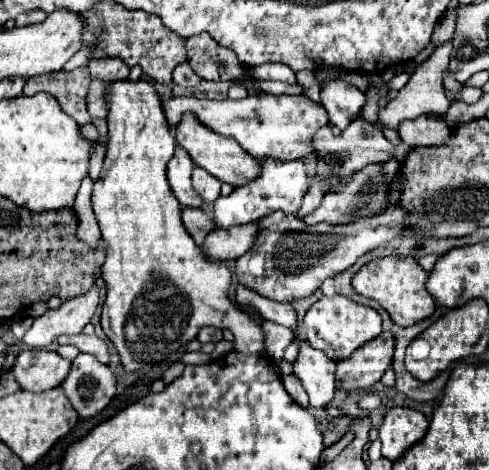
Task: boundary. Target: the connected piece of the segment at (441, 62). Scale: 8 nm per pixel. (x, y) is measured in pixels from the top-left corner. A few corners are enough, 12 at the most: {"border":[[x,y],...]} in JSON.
{"border":[[451,40],[411,74],[397,98],[381,108],[379,130],[403,118],[447,114],[443,70]]}

